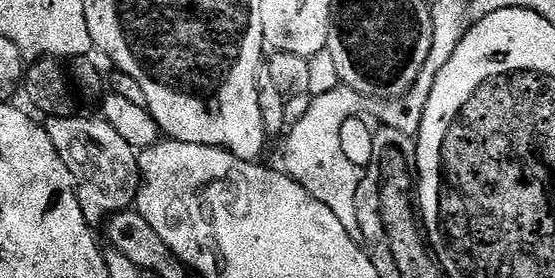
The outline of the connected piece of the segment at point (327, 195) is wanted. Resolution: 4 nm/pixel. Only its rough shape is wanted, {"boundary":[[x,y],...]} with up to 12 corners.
{"boundary":[[365,97],[285,102],[282,170],[361,240],[363,171],[341,150],[341,125]]}

